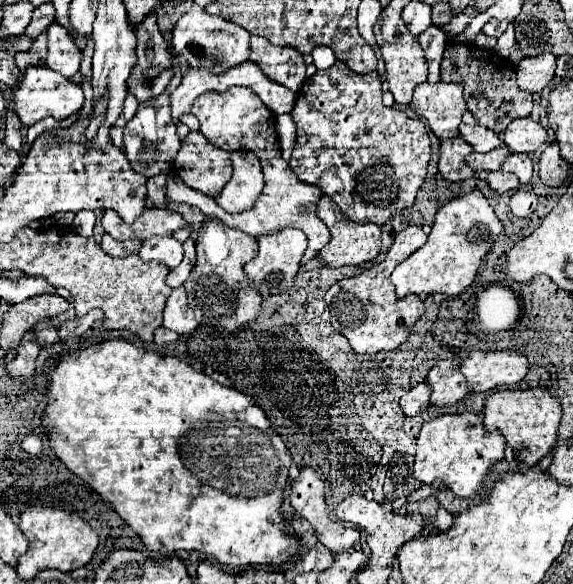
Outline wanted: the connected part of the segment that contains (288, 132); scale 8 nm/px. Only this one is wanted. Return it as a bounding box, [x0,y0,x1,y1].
[277,114,297,160]

